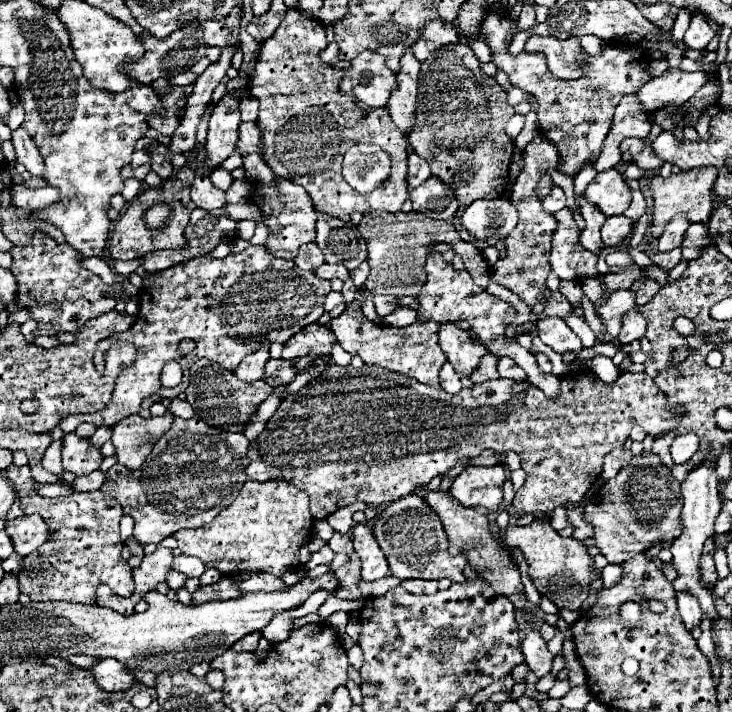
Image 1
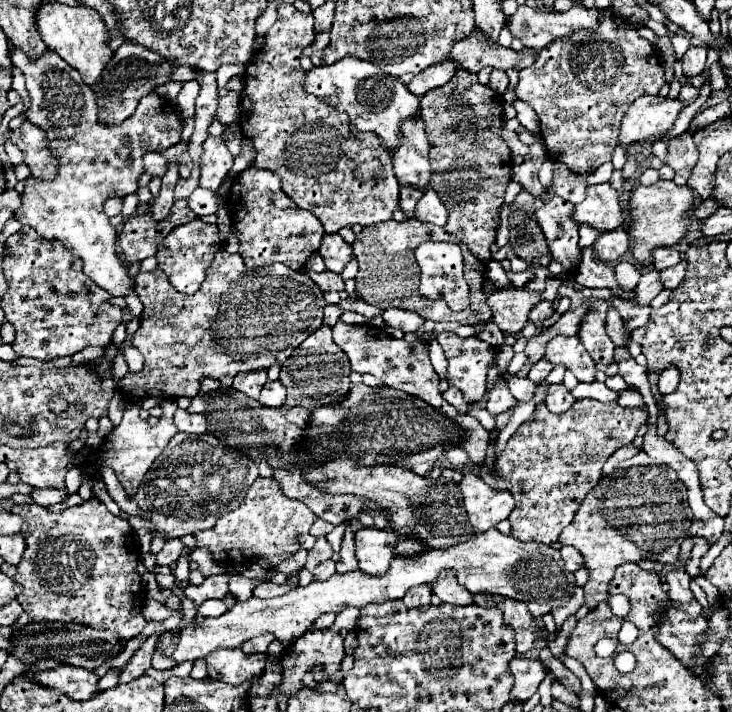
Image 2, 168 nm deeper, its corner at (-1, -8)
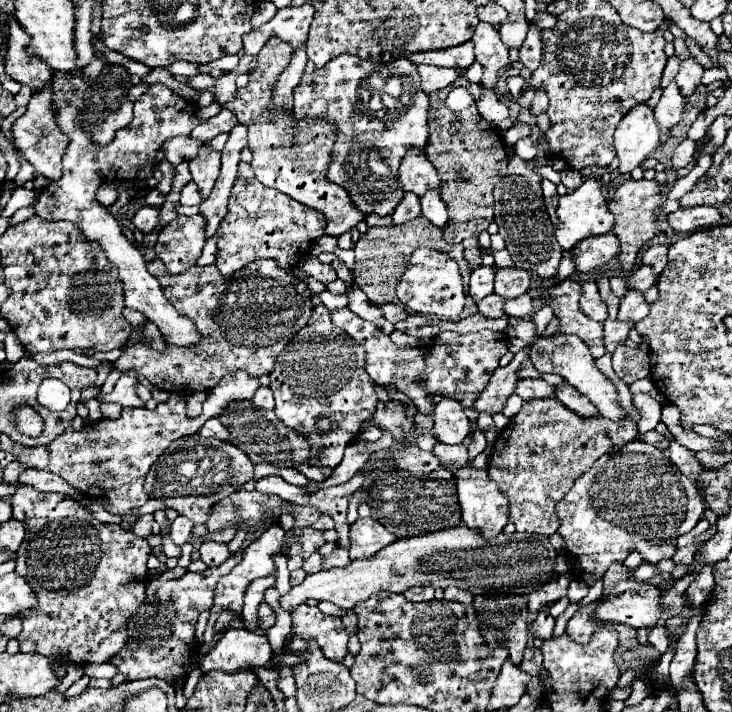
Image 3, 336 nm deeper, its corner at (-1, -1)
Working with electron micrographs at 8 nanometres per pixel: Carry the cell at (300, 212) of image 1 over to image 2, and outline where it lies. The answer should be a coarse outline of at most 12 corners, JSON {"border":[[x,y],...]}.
{"border":[[249,166],[227,208],[247,268],[301,270],[325,236],[281,192]]}

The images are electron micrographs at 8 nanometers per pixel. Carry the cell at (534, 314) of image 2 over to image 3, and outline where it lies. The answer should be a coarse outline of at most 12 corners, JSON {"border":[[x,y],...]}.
{"border":[[525,295],[507,299],[509,317],[529,317],[533,313],[533,297]]}

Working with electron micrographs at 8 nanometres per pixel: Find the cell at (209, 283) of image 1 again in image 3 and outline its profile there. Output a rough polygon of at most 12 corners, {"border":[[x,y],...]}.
{"border":[[271,259],[147,269],[195,323],[191,347],[115,361],[167,393],[271,373],[309,323],[309,285]]}

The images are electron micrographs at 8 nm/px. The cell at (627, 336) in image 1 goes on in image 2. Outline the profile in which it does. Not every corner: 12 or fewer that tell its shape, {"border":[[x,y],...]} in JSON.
{"border":[[613,306],[605,316],[605,330],[615,346],[627,342],[619,312]]}

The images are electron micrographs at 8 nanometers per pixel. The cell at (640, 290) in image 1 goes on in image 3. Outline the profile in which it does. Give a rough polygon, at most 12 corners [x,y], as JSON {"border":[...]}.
{"border":[[607,319],[605,349],[613,353],[625,345],[633,321]]}

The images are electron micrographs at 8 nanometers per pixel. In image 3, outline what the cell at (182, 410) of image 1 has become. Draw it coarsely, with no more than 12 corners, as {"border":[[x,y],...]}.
{"border":[[207,419],[199,433],[227,441],[227,429],[219,419]]}

